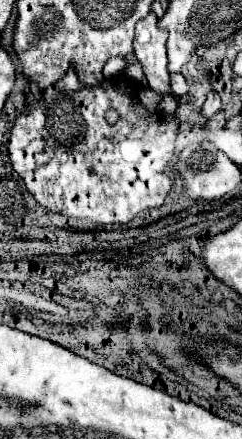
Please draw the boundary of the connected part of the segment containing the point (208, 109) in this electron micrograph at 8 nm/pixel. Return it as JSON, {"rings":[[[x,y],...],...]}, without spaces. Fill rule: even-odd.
{"rings":[[[209,93],[207,99],[205,99],[205,103],[203,103],[203,107],[201,107],[201,117],[203,119],[211,119],[219,111],[219,107],[221,107],[219,95],[217,93]]]}

